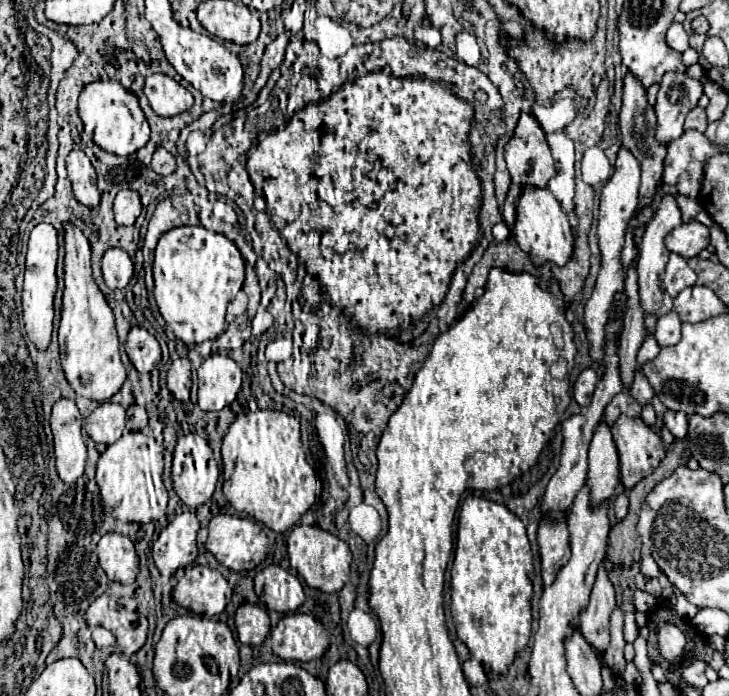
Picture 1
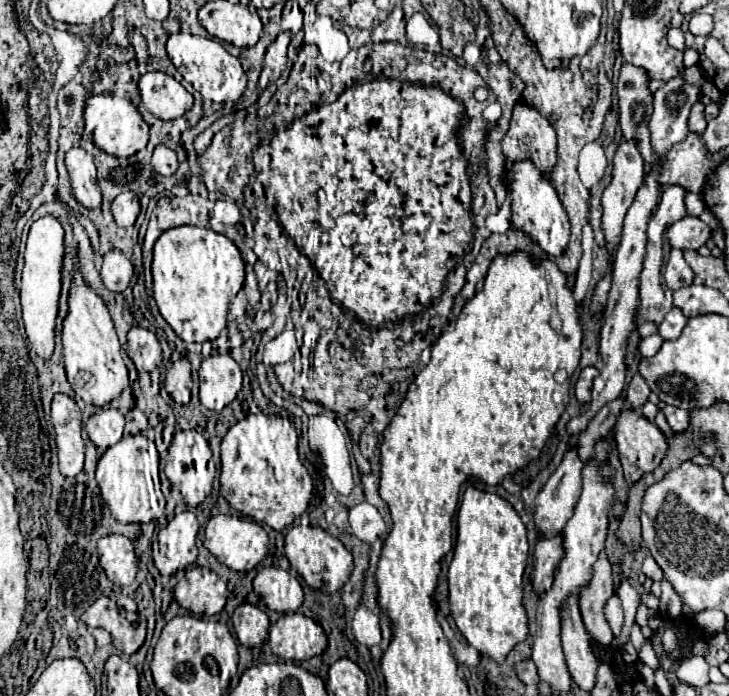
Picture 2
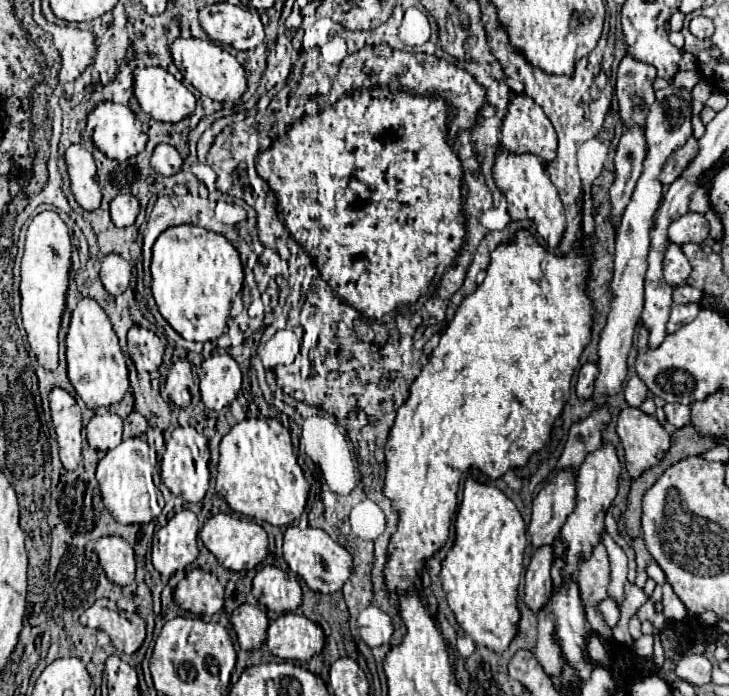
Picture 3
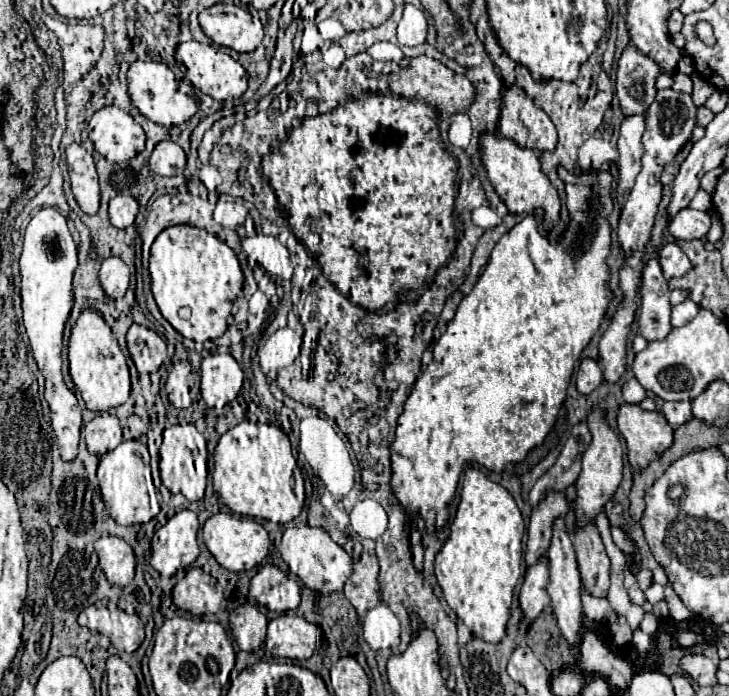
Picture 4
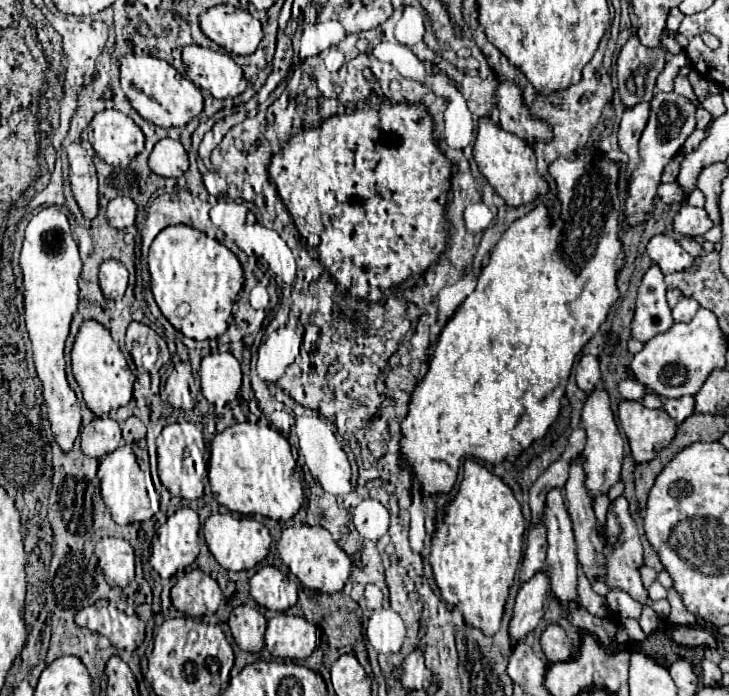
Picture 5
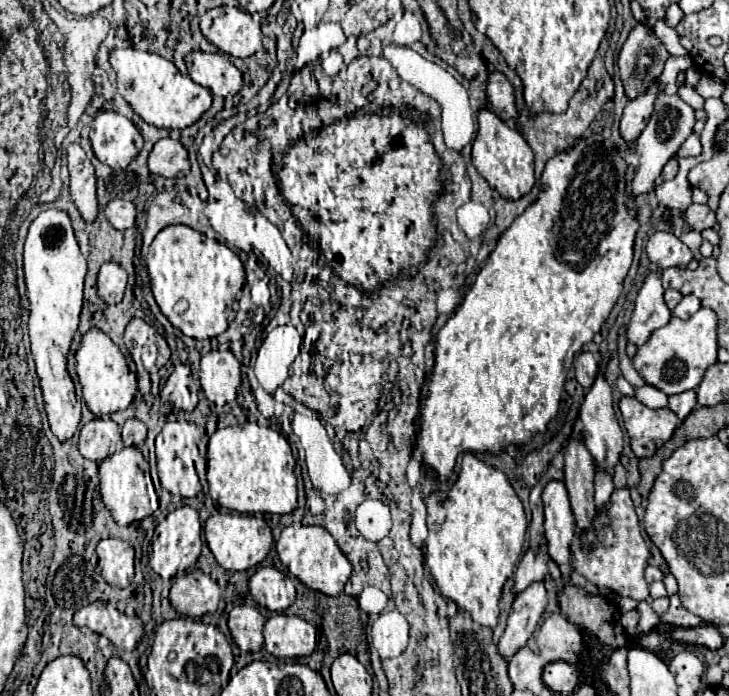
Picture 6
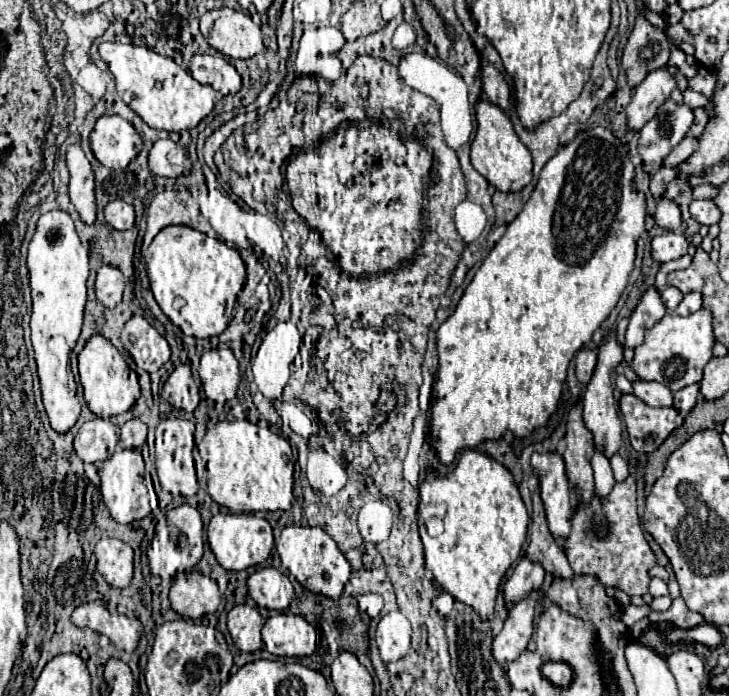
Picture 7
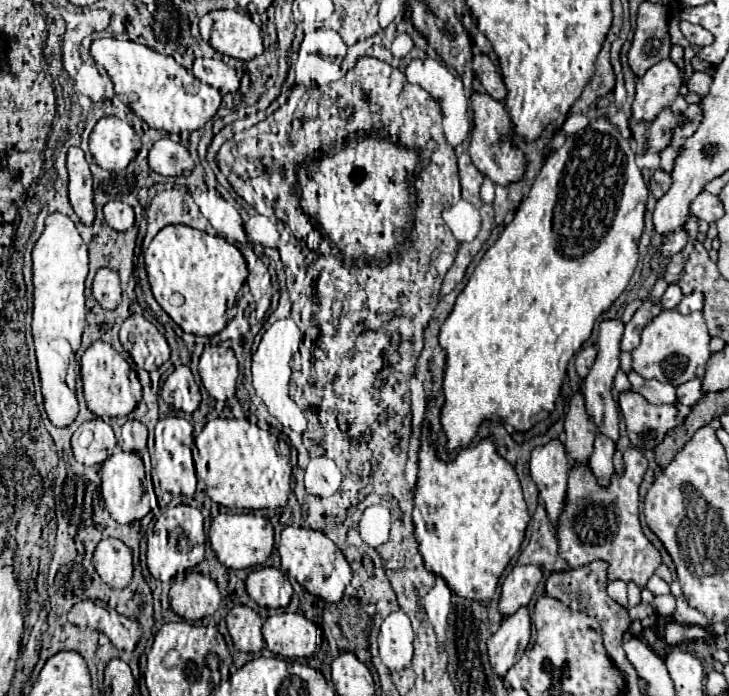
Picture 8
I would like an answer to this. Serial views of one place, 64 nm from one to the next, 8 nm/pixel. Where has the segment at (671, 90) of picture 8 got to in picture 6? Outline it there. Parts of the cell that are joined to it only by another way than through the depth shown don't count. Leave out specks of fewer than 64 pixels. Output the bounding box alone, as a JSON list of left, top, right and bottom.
[620,80,660,148]

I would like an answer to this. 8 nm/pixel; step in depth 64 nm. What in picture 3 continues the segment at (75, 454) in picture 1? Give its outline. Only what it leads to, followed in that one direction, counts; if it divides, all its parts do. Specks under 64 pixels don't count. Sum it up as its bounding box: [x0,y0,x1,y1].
[50,388,82,470]

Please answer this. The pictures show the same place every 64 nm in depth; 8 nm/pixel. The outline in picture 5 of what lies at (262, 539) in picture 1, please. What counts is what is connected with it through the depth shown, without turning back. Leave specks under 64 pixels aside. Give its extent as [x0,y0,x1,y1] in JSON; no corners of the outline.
[204,513,270,572]

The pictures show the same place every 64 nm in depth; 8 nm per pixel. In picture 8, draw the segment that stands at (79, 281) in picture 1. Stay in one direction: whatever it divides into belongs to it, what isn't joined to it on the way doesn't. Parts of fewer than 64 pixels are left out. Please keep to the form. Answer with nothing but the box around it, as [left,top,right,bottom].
[80,340,142,420]

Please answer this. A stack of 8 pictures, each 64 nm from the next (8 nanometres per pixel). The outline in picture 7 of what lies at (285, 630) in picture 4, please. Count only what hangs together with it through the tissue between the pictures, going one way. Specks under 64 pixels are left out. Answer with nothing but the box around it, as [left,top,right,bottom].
[262,614,320,658]

